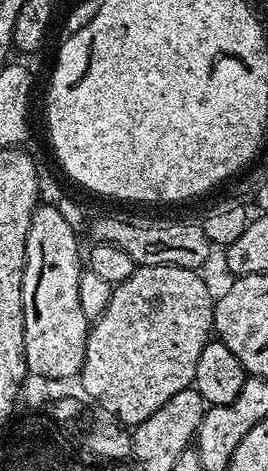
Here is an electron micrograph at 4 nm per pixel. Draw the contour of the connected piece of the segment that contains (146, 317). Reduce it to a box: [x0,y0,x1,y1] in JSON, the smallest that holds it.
[81,266,215,428]

